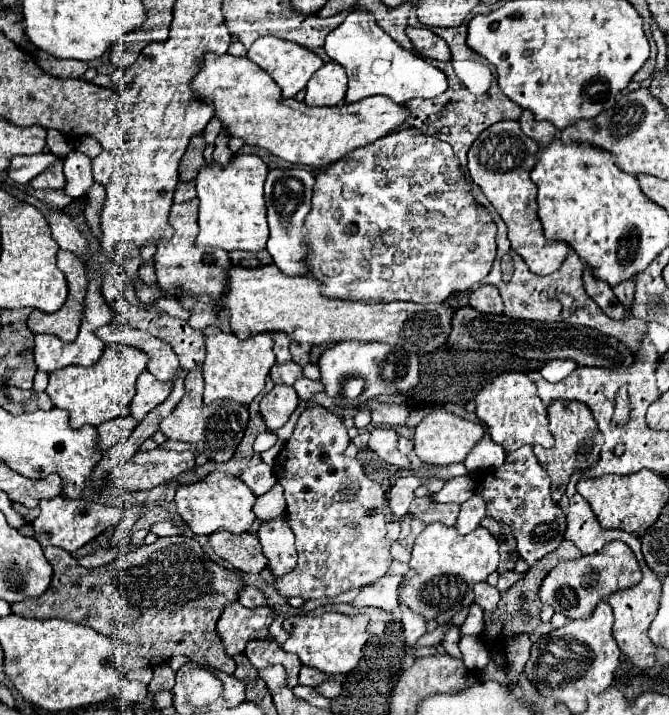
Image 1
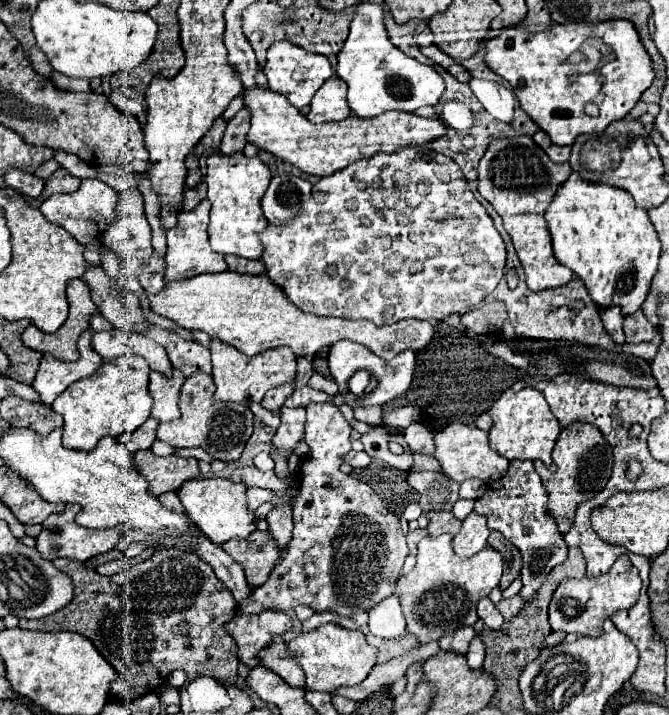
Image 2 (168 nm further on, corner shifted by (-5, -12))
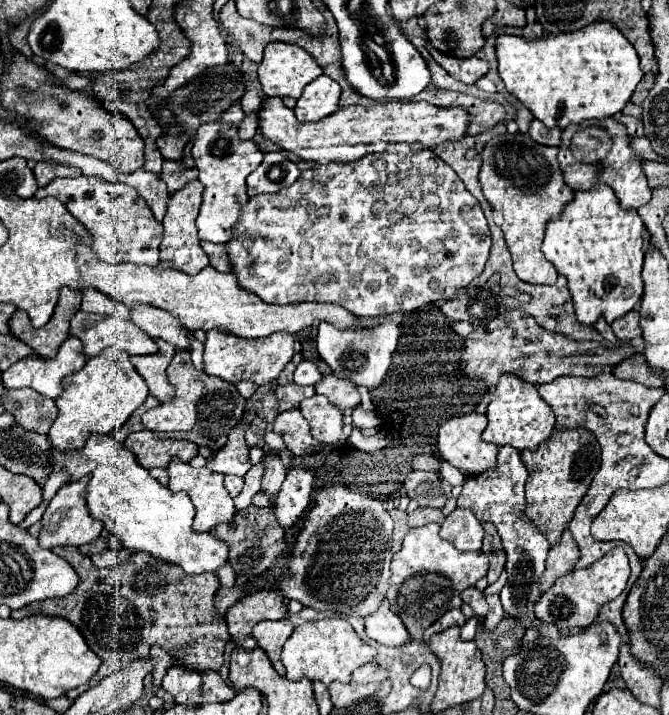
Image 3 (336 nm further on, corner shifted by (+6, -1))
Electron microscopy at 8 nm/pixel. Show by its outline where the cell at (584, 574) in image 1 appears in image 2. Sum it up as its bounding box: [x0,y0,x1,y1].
[549,554,641,636]

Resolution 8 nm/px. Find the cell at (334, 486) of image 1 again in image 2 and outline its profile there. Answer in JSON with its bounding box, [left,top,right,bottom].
[239,402,407,616]

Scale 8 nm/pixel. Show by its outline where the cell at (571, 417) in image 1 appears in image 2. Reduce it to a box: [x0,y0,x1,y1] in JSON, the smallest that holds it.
[535,422,613,534]

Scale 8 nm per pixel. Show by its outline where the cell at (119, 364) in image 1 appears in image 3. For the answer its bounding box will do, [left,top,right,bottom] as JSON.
[48,347,148,451]

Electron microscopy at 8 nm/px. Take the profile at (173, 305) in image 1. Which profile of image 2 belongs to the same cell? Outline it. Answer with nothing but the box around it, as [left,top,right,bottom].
[209,338,297,406]

